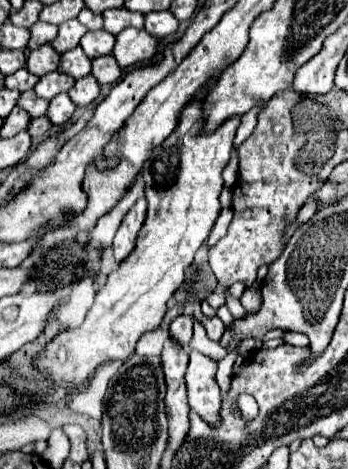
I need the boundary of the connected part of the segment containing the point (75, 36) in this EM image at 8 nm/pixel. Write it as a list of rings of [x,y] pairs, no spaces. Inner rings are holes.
[[[68,20],[68,22],[62,22],[60,24],[60,32],[58,32],[58,38],[52,42],[52,46],[62,54],[62,52],[68,52],[70,48],[76,48],[80,38],[88,32],[88,28],[78,22],[78,20]]]

